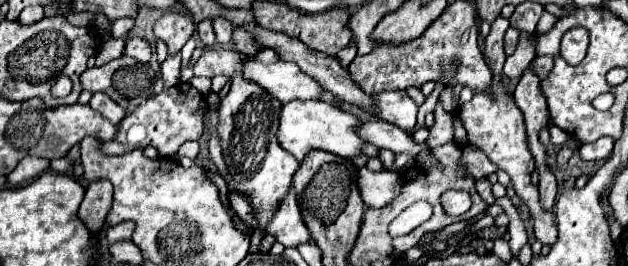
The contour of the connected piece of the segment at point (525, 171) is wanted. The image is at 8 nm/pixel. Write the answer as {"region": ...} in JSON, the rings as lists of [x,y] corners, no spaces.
{"region":[[[499,17],[493,25],[489,35],[485,37],[485,63],[489,65],[493,79],[489,85],[489,91],[475,91],[473,99],[469,103],[463,103],[457,111],[455,117],[461,119],[465,131],[467,131],[467,141],[471,147],[481,149],[491,163],[495,163],[499,169],[503,169],[513,183],[515,193],[519,195],[519,199],[529,207],[531,217],[535,221],[535,237],[543,243],[543,245],[553,245],[557,239],[557,225],[555,219],[551,215],[551,211],[543,209],[541,201],[539,201],[539,189],[535,185],[531,185],[531,171],[535,169],[533,163],[533,155],[527,149],[527,135],[525,135],[525,123],[523,123],[523,113],[521,109],[513,103],[511,95],[505,91],[503,81],[501,81],[501,71],[503,71],[503,61],[505,61],[505,51],[503,51],[503,35],[509,29],[509,19]]]}

